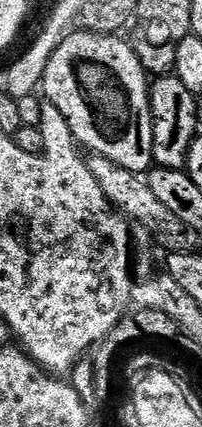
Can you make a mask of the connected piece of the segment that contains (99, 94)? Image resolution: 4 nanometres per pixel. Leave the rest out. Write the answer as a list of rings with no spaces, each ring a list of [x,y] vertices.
[[[81,28],[75,29],[73,32],[67,33],[62,39],[62,43],[52,52],[51,59],[48,60],[47,70],[43,74],[41,89],[46,89],[44,93],[45,101],[51,102],[63,113],[64,119],[68,122],[68,126],[74,133],[74,139],[78,144],[87,146],[87,151],[104,156],[108,160],[112,160],[116,164],[120,164],[120,168],[128,168],[128,172],[136,172],[145,175],[147,171],[154,166],[154,157],[152,156],[152,108],[150,107],[150,82],[144,67],[141,66],[140,60],[137,59],[136,52],[133,51],[131,43],[122,36],[112,34],[93,34],[90,30]]]

